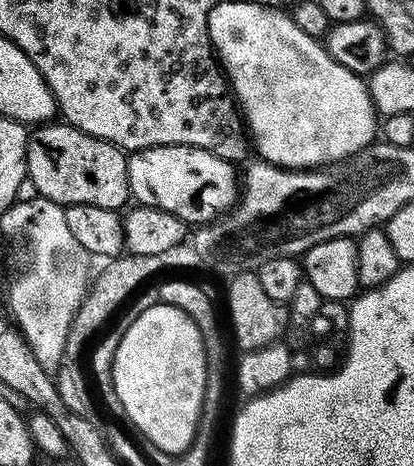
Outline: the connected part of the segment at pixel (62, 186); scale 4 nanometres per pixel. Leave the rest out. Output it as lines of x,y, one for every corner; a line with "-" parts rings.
43,123
26,138
26,175
29,184
34,184
33,192
37,196
50,199
58,205
88,203
92,207
125,210
131,200
127,160
127,154
112,143
104,139
96,139
65,123

